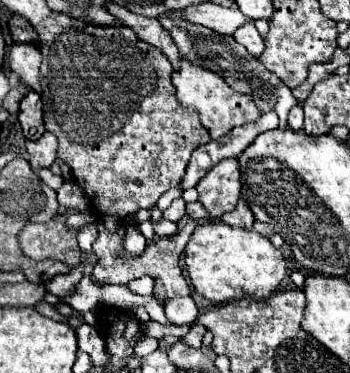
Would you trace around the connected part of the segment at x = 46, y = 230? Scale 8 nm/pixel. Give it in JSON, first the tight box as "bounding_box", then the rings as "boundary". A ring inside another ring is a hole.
{"bounding_box":[19,214,79,268],"boundary":[[[59,214],[47,224],[27,224],[19,234],[19,244],[25,256],[33,260],[61,260],[71,268],[79,266],[77,230],[65,228],[65,216]]]}

